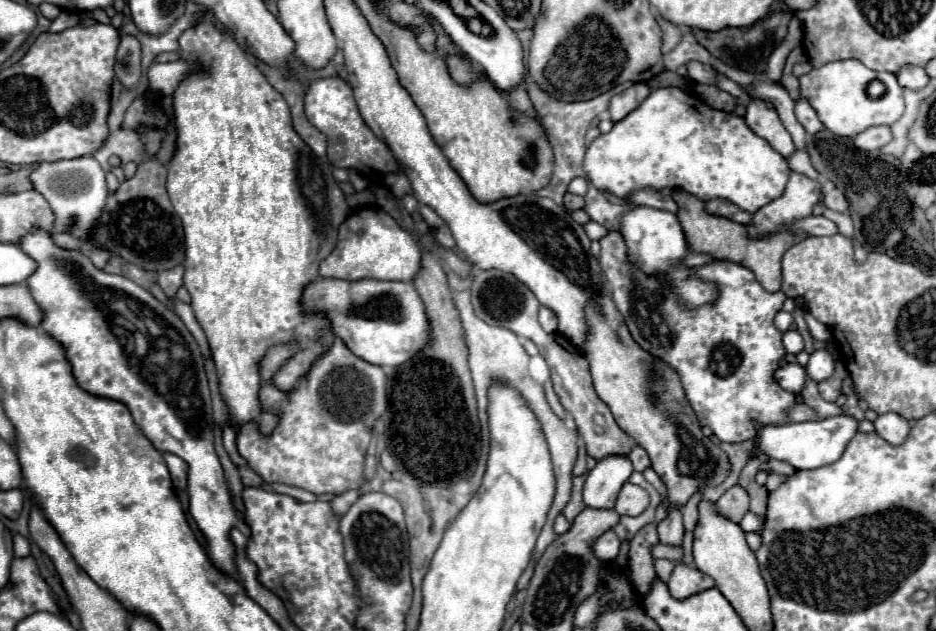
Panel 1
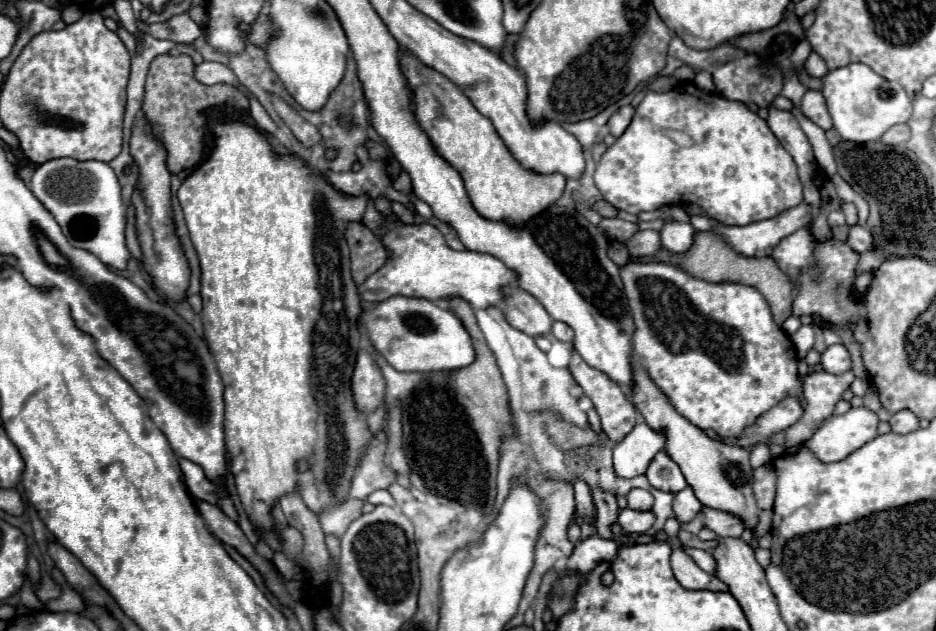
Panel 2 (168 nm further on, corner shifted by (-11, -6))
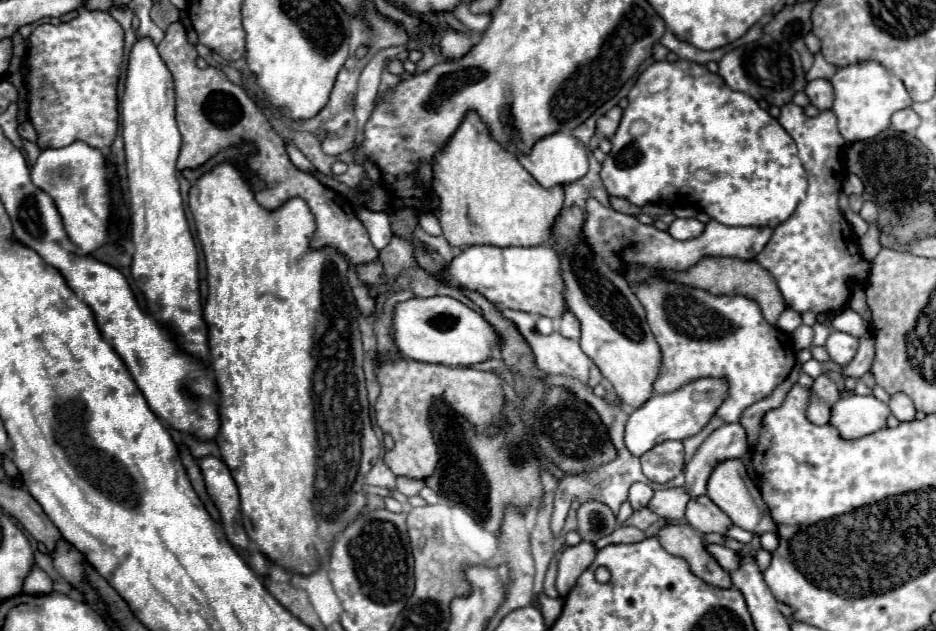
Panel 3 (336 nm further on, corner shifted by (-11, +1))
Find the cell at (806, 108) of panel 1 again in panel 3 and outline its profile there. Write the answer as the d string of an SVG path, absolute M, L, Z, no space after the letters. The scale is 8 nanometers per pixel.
M814 79L808 83L804 91L810 97L810 103L816 105L820 111L826 111L832 107L834 93L832 93L832 83L828 79Z

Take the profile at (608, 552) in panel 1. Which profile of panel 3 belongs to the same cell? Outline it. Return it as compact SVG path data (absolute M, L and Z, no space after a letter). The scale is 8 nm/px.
M578 543L576 547L566 547L558 561L558 577L556 577L556 589L560 597L566 597L568 591L576 585L580 573L588 569L594 561L596 549L592 543Z

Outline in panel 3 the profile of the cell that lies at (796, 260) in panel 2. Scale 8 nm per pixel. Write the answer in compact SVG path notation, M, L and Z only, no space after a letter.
M788 103L780 109L780 125L798 145L798 157L808 173L806 197L798 203L794 215L780 223L768 245L754 257L778 283L778 289L788 309L796 313L838 313L846 307L854 283L866 283L870 263L860 255L858 237L850 229L844 213L838 207L838 197L844 181L840 151L846 145L838 131L836 115L828 109L818 117L808 117L802 107Z

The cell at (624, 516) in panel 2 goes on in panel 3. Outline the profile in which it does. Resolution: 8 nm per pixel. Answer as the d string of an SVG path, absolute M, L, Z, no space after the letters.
M672 487L672 489L662 489L656 491L648 509L652 509L658 517L666 521L676 521L684 517L686 503L690 501L688 493L684 487Z

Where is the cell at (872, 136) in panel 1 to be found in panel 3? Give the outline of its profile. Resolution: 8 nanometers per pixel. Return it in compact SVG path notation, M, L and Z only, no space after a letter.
M912 107L900 109L892 115L892 127L898 131L904 131L904 133L914 133L918 123L920 123L920 117Z

